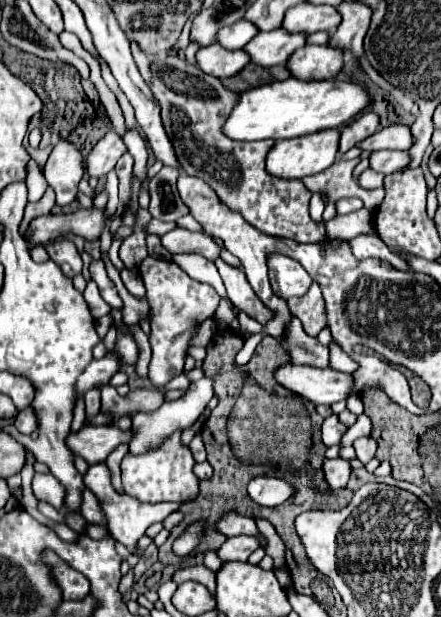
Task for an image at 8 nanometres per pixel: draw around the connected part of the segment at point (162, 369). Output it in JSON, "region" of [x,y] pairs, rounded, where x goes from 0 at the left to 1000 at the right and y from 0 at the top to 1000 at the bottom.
{"region":[[[333,415],[320,431],[315,431],[320,451],[329,457],[333,467],[333,486],[342,496],[342,564],[347,564],[347,580],[338,590],[338,619],[356,629],[365,629],[370,622],[379,622],[388,613],[397,613],[401,606],[415,603],[415,587],[424,577],[424,564],[429,564],[429,548],[438,545],[442,525],[456,519],[469,519],[483,512],[483,506],[492,502],[497,493],[497,476],[488,473],[488,467],[478,467],[474,460],[447,457],[438,451],[429,451],[397,425],[374,425],[374,421],[351,421],[342,415]]]}

